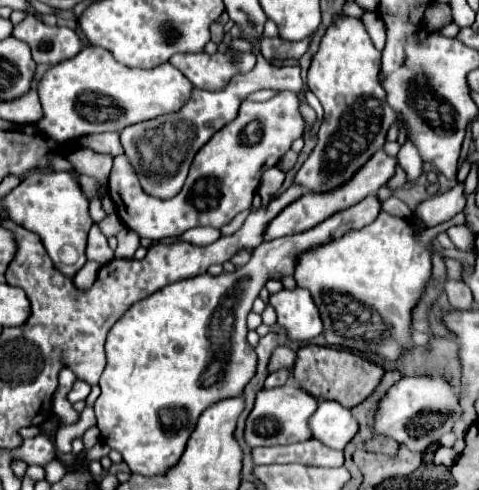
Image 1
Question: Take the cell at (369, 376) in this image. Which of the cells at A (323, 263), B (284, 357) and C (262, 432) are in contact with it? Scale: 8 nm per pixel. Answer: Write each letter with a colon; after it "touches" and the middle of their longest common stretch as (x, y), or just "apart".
A: touches (358, 352)
B: touches (295, 362)
C: touches (304, 389)

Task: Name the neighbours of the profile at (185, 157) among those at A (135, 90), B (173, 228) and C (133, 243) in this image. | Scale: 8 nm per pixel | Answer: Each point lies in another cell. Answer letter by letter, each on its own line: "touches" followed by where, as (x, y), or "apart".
A: touches (160, 115)
B: touches (190, 165)
C: apart

